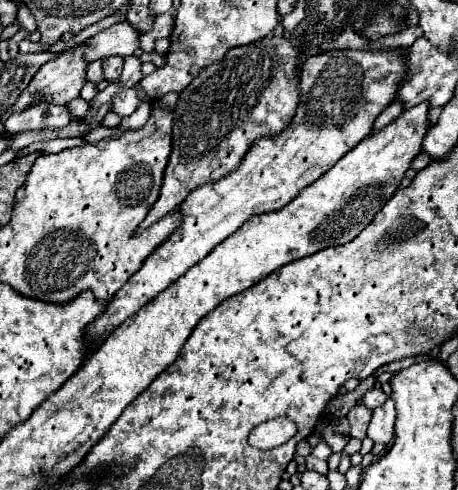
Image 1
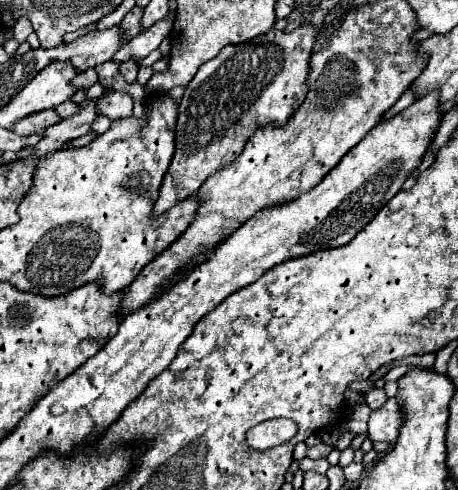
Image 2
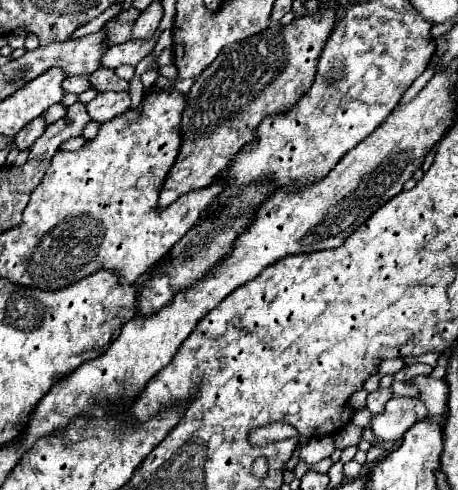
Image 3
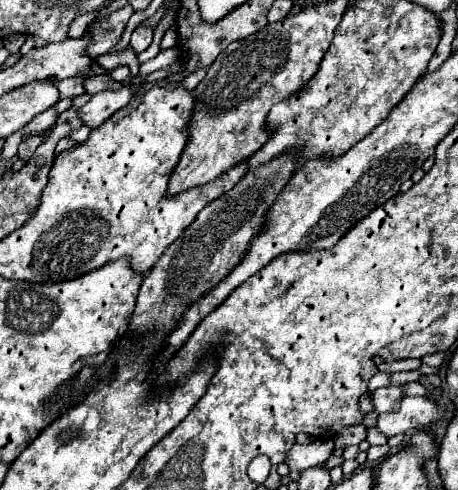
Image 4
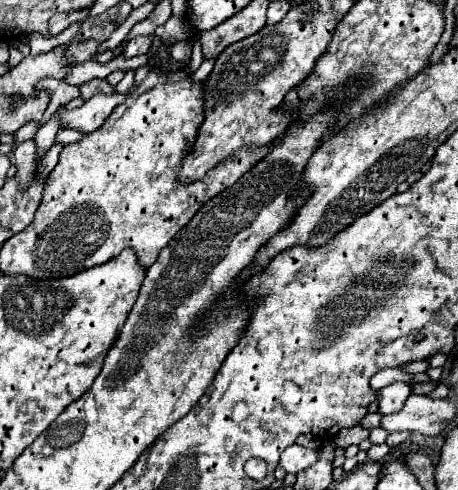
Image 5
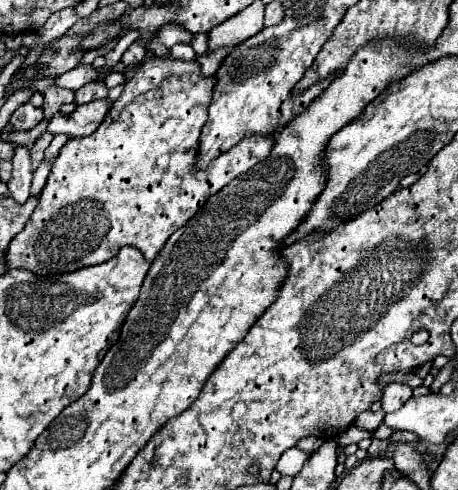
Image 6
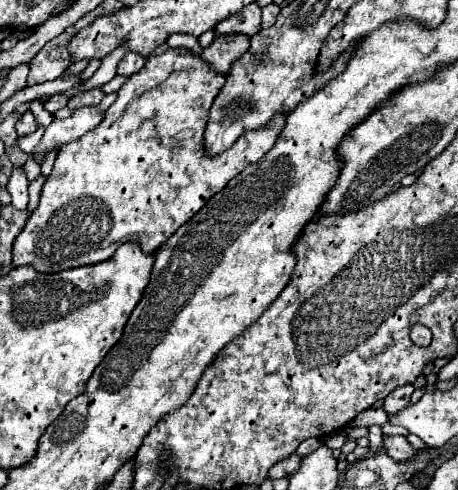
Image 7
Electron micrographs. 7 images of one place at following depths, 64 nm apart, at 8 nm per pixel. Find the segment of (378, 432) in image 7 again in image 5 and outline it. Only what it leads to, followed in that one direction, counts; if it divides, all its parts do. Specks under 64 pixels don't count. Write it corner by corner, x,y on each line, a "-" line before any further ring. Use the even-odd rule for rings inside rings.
374,444
370,450
368,450
368,460
372,462
384,462
390,454
390,448
388,444

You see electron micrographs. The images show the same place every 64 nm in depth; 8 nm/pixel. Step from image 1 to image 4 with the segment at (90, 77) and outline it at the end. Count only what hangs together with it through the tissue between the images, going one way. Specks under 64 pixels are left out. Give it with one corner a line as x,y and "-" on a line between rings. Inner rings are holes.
74,76
74,78
66,78
66,80
58,80
56,88
60,92
60,100
62,98
76,98
76,96
84,94
84,78

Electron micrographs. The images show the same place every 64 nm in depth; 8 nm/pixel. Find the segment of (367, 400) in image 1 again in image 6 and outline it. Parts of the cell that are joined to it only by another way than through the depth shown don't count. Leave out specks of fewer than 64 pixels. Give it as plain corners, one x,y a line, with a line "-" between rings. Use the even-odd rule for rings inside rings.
388,384
382,396
382,410
396,412
412,398
412,388
408,384

